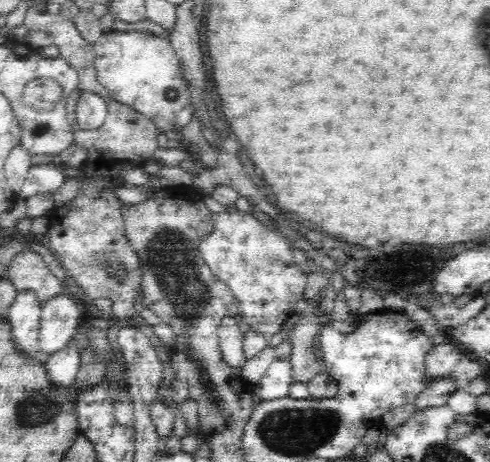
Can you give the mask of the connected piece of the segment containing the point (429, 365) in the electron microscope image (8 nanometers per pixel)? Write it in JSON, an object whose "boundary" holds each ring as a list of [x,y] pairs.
{"boundary":[[[438,344],[425,358],[426,370],[429,377],[438,378],[453,374],[454,367],[461,361],[471,356],[463,346],[457,344]]]}

